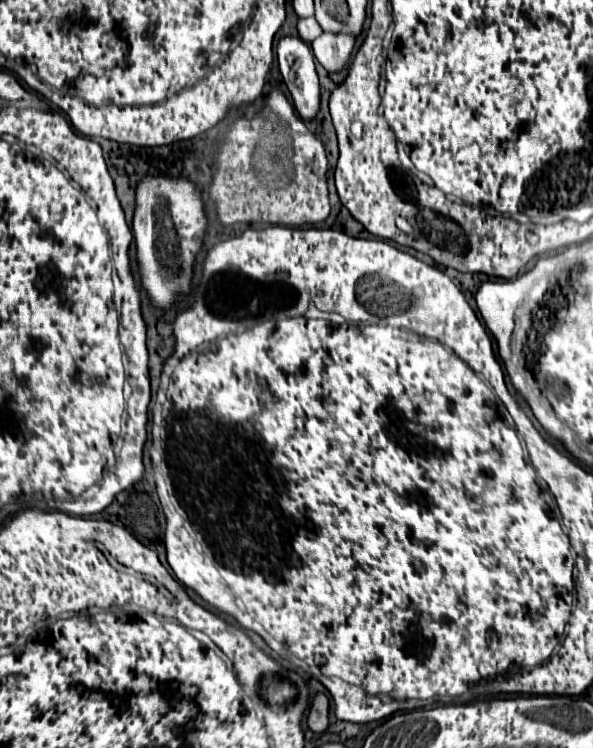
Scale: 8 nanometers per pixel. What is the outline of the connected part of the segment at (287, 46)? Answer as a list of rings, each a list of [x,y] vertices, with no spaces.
[[[284,36],[276,46],[276,54],[298,114],[304,120],[312,120],[320,106],[320,84],[310,44],[298,36]]]

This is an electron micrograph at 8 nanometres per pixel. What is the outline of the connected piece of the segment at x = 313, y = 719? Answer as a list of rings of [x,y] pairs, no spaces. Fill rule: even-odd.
[[[316,694],[310,710],[308,710],[308,728],[312,732],[324,732],[328,728],[328,698],[324,694]]]

